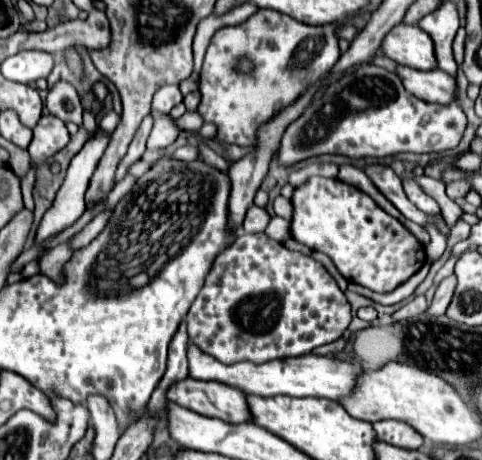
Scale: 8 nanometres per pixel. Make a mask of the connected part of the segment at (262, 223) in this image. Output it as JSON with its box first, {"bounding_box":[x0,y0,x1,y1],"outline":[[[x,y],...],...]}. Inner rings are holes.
{"bounding_box":[244,206,270,232],"outline":[[[252,206],[248,212],[246,212],[246,218],[244,218],[244,232],[262,232],[270,222],[270,214],[268,210],[262,210],[260,206]]]}

